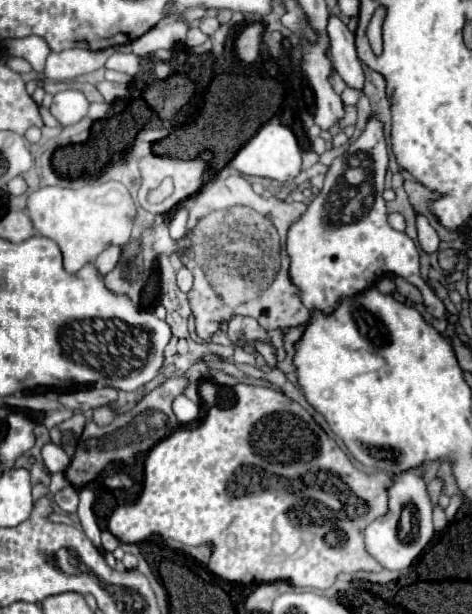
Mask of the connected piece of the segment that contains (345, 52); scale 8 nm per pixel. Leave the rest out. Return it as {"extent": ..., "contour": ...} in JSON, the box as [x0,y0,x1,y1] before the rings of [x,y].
{"extent":[327,16,363,88],"contour":[[[329,16],[327,22],[327,36],[331,40],[331,62],[339,76],[345,80],[351,88],[363,88],[363,64],[357,58],[355,44],[353,44],[353,32],[341,22],[339,16]]]}

